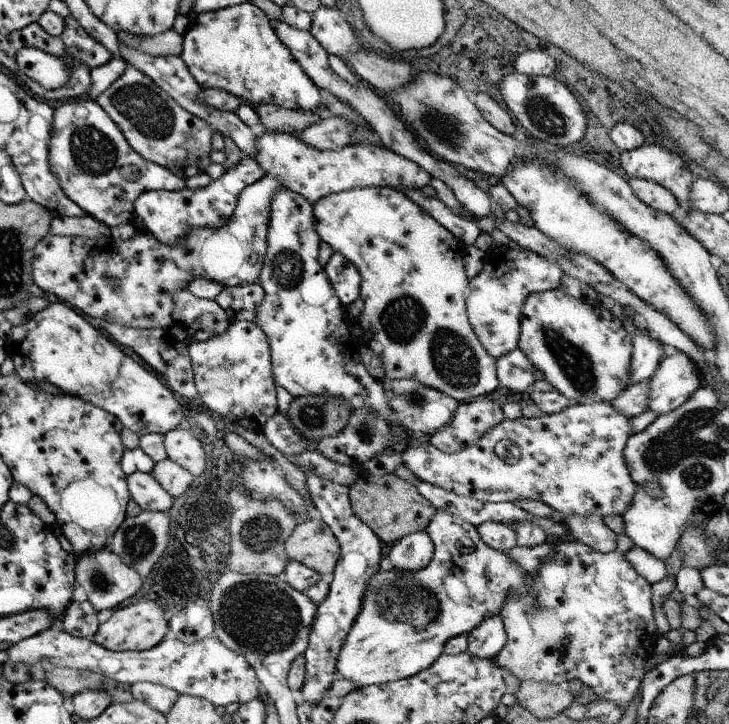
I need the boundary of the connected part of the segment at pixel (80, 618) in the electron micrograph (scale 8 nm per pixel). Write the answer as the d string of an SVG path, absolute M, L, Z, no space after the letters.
M88 600L72 601L61 622L62 629L74 637L92 638L96 635L100 622L97 611Z

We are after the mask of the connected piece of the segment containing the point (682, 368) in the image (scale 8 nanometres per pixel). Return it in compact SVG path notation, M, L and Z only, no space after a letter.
M679 350L661 360L653 376L649 379L646 411L651 411L656 415L664 415L676 410L687 399L690 399L690 396L703 386L700 377L695 374L695 366L696 362Z

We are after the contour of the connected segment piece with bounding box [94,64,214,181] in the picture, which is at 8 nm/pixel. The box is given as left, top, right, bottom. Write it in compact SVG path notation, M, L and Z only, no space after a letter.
M127 64L125 74L94 101L121 128L129 146L149 162L168 167L173 174L180 175L186 181L205 174L212 163L214 129L211 124L186 111L135 67Z

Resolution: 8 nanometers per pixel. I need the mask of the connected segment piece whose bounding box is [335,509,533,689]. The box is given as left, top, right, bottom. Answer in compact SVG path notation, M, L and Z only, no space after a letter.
M437 509L425 532L430 536L435 547L434 555L427 564L427 568L420 571L411 572L410 570L401 570L393 572L392 566L383 561L384 565L375 572L366 584L366 591L363 594L362 607L358 617L354 620L354 625L350 628L338 659L335 663L336 679L349 681L354 689L360 689L369 685L380 685L406 679L424 670L427 670L444 653L445 643L453 637L460 634L469 634L477 625L482 623L484 618L491 615L500 615L501 609L510 597L516 593L531 593L531 584L533 579L530 575L523 574L521 569L507 556L506 552L498 551L487 546L481 539L476 526L465 522L460 516L449 514L447 511Z

